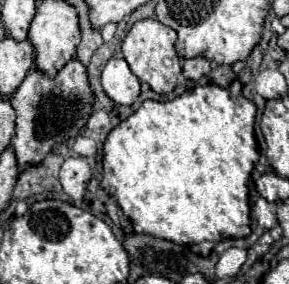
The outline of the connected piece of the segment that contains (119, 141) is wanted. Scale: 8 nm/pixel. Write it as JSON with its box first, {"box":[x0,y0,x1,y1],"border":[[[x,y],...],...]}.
{"box":[101,85,259,243],"border":[[[205,85],[205,87],[195,87],[185,91],[183,95],[171,99],[171,101],[143,101],[141,107],[127,117],[125,121],[121,121],[105,139],[103,145],[103,179],[101,185],[103,189],[115,197],[115,201],[119,203],[121,211],[125,213],[125,217],[131,219],[135,233],[147,233],[153,237],[161,237],[173,243],[201,243],[201,241],[223,241],[223,239],[237,239],[237,237],[247,237],[251,233],[251,217],[249,203],[249,182],[251,179],[251,171],[259,159],[257,153],[257,141],[255,141],[255,133],[253,133],[253,125],[255,125],[255,115],[257,115],[257,107],[245,99],[243,95],[233,97],[227,89],[219,87],[219,85]]]}

